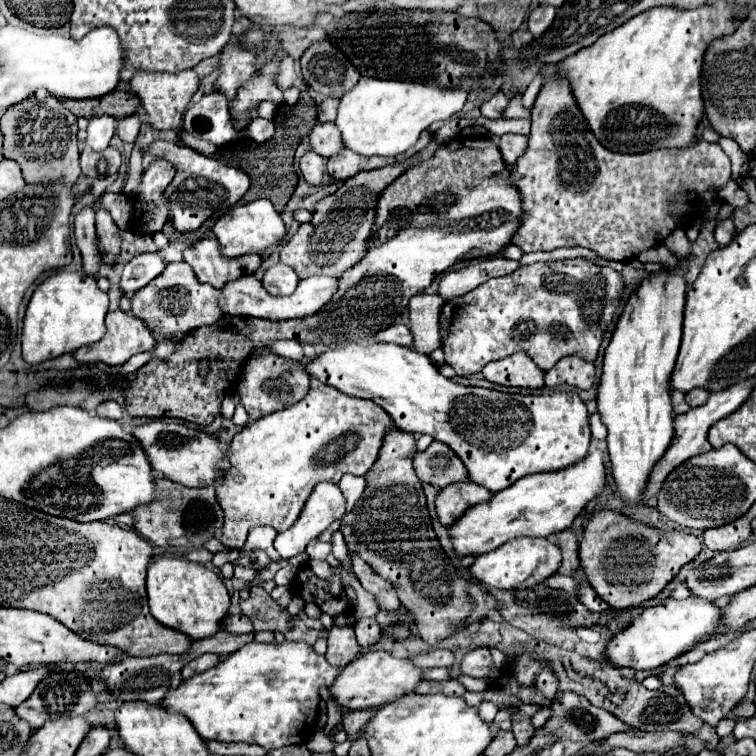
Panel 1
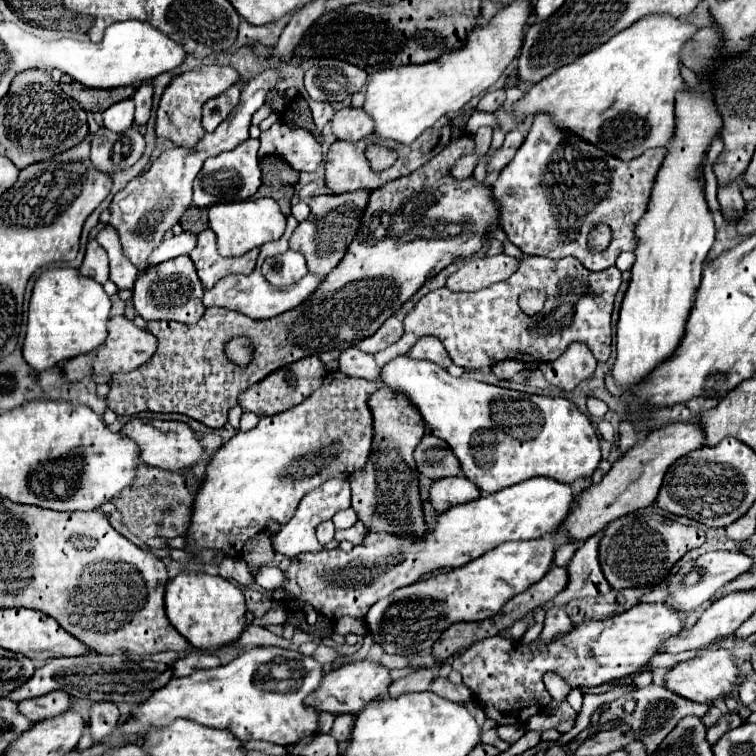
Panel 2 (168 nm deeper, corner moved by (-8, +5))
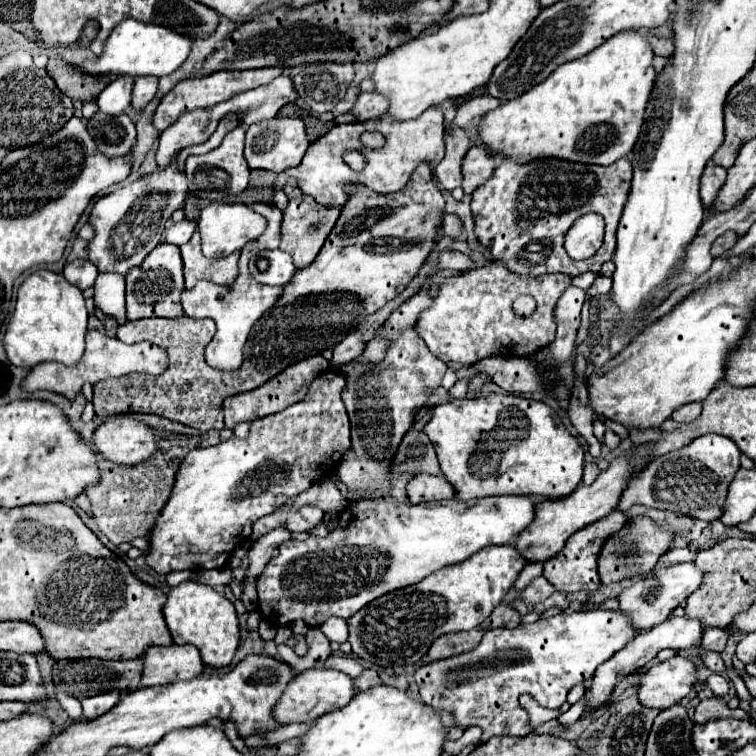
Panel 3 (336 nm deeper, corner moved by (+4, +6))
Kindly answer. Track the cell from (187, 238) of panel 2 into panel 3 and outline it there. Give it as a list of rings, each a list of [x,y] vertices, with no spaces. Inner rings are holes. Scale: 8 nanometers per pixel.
[[[190,220],[176,222],[176,224],[172,224],[172,226],[168,228],[168,232],[166,232],[166,242],[168,242],[168,244],[174,244],[174,246],[182,246],[182,244],[186,244],[186,242],[192,238],[194,230],[196,230],[196,222],[190,222]]]

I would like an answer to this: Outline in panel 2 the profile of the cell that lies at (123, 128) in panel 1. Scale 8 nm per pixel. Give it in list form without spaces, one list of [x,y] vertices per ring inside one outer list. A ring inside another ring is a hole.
[[[144,81],[136,87],[132,99],[136,103],[136,113],[134,113],[134,123],[136,125],[146,125],[146,121],[150,119],[152,113],[152,95],[154,95],[154,87],[150,81]]]

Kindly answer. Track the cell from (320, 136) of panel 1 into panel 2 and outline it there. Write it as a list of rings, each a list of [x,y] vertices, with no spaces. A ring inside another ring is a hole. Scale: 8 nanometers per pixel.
[[[342,107],[340,111],[336,111],[334,119],[332,119],[332,133],[336,139],[344,139],[344,141],[360,141],[364,137],[368,137],[372,133],[372,117],[360,107]]]

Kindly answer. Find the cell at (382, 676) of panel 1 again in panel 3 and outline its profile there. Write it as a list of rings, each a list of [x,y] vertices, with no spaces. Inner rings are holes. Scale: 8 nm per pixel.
[[[310,668],[300,672],[296,676],[296,682],[292,682],[288,690],[284,690],[280,702],[276,704],[276,718],[280,718],[280,724],[290,724],[290,722],[312,724],[322,714],[346,706],[354,694],[356,694],[354,678],[350,678],[348,674],[342,674],[340,670],[328,670],[328,668]]]

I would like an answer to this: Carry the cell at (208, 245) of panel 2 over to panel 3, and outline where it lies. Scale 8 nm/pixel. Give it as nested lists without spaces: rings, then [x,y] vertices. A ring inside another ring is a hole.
[[[196,232],[188,244],[180,248],[184,260],[184,280],[186,288],[196,286],[200,280],[210,280],[216,284],[232,284],[238,276],[238,256],[240,252],[232,252],[224,258],[206,258],[200,250],[200,234]]]

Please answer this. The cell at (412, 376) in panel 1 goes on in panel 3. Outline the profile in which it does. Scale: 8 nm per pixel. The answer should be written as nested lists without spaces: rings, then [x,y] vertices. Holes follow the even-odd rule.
[[[482,394],[476,398],[442,400],[430,408],[430,420],[424,426],[426,436],[436,448],[442,472],[446,480],[456,488],[460,500],[496,496],[496,494],[542,494],[548,498],[568,496],[578,488],[582,480],[584,448],[578,438],[572,436],[566,426],[558,420],[558,414],[544,402],[512,396],[512,394]],[[490,436],[522,436],[520,440],[504,442],[504,448],[490,444]]]

